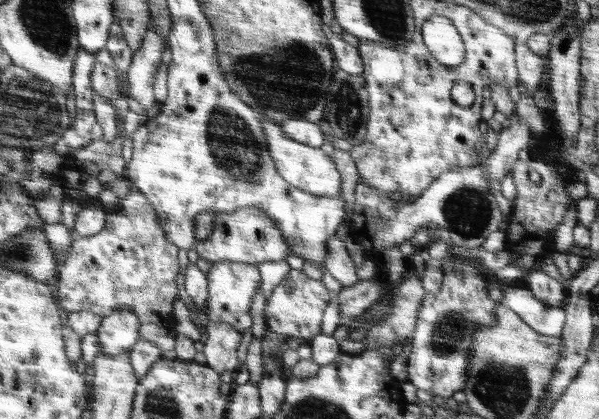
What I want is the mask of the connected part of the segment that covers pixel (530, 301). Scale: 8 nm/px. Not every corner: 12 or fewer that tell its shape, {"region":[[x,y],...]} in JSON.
{"region":[[505,286],[499,303],[537,333],[560,337],[565,310]]}

